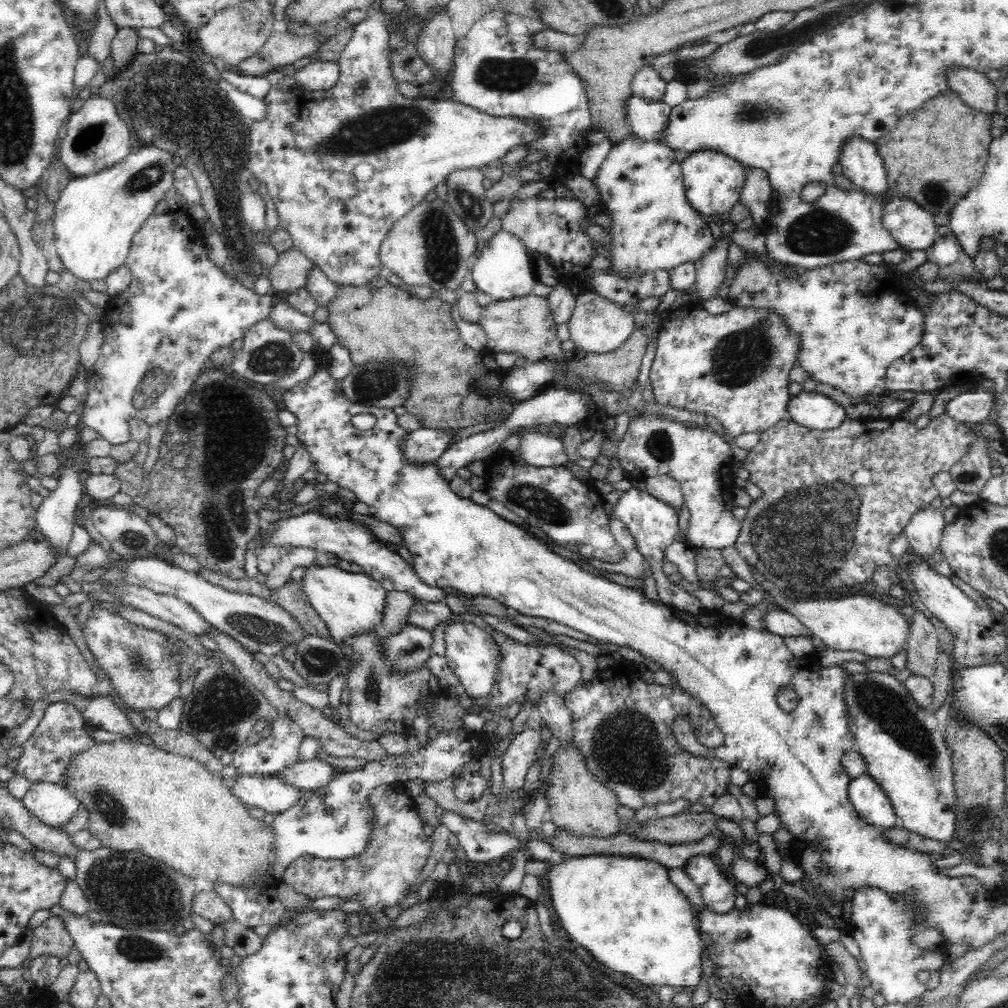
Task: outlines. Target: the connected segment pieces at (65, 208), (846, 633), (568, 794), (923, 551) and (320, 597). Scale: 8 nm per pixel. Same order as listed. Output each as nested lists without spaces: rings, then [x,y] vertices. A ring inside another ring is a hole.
[[[145,145],[133,148],[128,156],[110,168],[72,178],[59,192],[60,198],[55,201],[52,215],[54,248],[64,270],[84,282],[92,282],[105,280],[112,271],[124,266],[134,234],[173,187],[173,170],[177,165],[177,160],[165,149]]]
[[[870,595],[848,596],[840,600],[806,600],[788,608],[813,636],[824,642],[828,650],[857,650],[876,658],[892,658],[907,648],[911,620],[898,609],[879,602]]]
[[[576,747],[558,752],[554,758],[554,768],[550,774],[552,786],[546,792],[548,798],[547,819],[564,829],[566,833],[590,838],[610,838],[622,833],[621,820],[617,814],[620,805],[613,789],[602,784],[587,768],[585,757],[580,756]]]
[[[929,505],[914,513],[905,527],[903,533],[916,560],[931,560],[939,548],[945,526],[943,512],[944,509],[936,510]]]
[[[324,563],[322,566],[312,564],[301,580],[303,592],[310,600],[311,606],[327,624],[331,638],[343,642],[347,637],[357,637],[361,633],[381,633],[387,591],[380,583],[365,574],[353,574],[340,567]]]

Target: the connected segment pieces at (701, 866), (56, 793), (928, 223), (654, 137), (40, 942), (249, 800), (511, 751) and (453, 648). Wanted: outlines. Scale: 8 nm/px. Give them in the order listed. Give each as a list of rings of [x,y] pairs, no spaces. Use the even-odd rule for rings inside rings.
[[[709,855],[690,856],[682,869],[698,887],[705,906],[718,914],[734,907],[734,884],[720,874]]]
[[[38,781],[31,784],[23,804],[35,818],[51,827],[62,828],[80,810],[78,799],[68,793],[64,784]]]
[[[905,198],[888,200],[882,210],[882,224],[904,251],[926,250],[939,237],[934,216],[921,205]]]
[[[633,95],[627,100],[626,119],[634,135],[641,137],[642,141],[654,141],[661,145],[663,130],[667,128],[670,120],[671,107],[665,101],[649,103]]]
[[[51,914],[39,927],[33,930],[27,959],[32,962],[37,956],[46,954],[61,960],[68,958],[72,948],[73,942],[64,923],[56,915]]]
[[[240,775],[229,785],[235,796],[248,807],[252,805],[274,815],[292,808],[304,792],[290,786],[281,775]]]
[[[526,726],[506,748],[503,753],[502,768],[503,781],[508,792],[523,787],[528,768],[537,756],[538,744],[540,744],[540,733]]]
[[[470,618],[451,624],[445,630],[445,654],[452,673],[460,679],[470,698],[486,698],[498,674],[499,646],[490,633],[474,625]]]

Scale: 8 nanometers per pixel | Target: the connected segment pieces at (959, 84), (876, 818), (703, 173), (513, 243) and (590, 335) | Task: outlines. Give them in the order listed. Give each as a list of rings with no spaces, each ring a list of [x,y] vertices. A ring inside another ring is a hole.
[[[956,67],[956,70],[948,70],[948,87],[969,108],[990,116],[996,113],[999,89],[985,74]]]
[[[870,775],[854,777],[847,784],[847,795],[855,812],[880,830],[899,826],[890,799]]]
[[[710,150],[691,153],[681,163],[686,199],[702,216],[721,216],[740,205],[745,168],[737,160]]]
[[[502,232],[492,238],[490,244],[484,246],[478,260],[474,263],[472,278],[477,286],[476,290],[488,294],[493,301],[510,300],[528,296],[538,282],[531,256],[525,244],[517,236],[509,232]]]
[[[592,291],[575,295],[574,308],[568,319],[569,339],[578,351],[604,354],[620,347],[636,329],[635,318],[630,309],[620,306]]]

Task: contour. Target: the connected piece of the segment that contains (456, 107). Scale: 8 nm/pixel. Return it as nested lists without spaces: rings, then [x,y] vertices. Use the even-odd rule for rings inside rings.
[[[372,8],[368,13],[369,16],[364,22],[355,24],[353,36],[338,61],[339,67],[342,68],[338,84],[326,91],[304,91],[297,86],[289,90],[272,87],[271,90],[266,92],[263,99],[267,106],[266,117],[262,121],[248,125],[248,128],[250,128],[250,131],[248,131],[248,148],[244,148],[244,152],[248,155],[248,162],[243,169],[243,176],[245,178],[252,176],[266,187],[272,202],[275,204],[279,227],[290,233],[294,248],[302,251],[337,287],[342,285],[367,285],[372,279],[381,278],[386,274],[379,259],[379,250],[382,241],[390,232],[391,225],[399,218],[406,216],[415,205],[424,202],[425,196],[434,191],[438,184],[446,182],[446,177],[451,172],[456,169],[471,168],[483,170],[498,158],[506,156],[514,146],[529,143],[541,136],[541,126],[538,126],[537,122],[526,122],[519,120],[517,117],[487,116],[476,108],[465,106],[465,104],[452,99],[436,101],[420,98],[419,100],[412,100],[402,96],[400,89],[398,89],[399,83],[391,73],[390,56],[388,55],[389,35],[388,30],[384,27],[384,15]],[[362,163],[370,164],[374,170],[368,182],[360,182],[354,175],[354,168]]]

